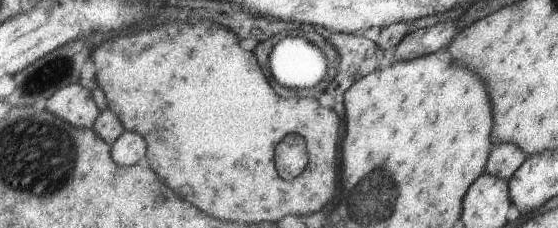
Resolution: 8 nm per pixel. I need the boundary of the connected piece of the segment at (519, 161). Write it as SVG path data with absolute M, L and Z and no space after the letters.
M500 144L493 148L486 172L509 180L527 161L529 155L516 144Z

